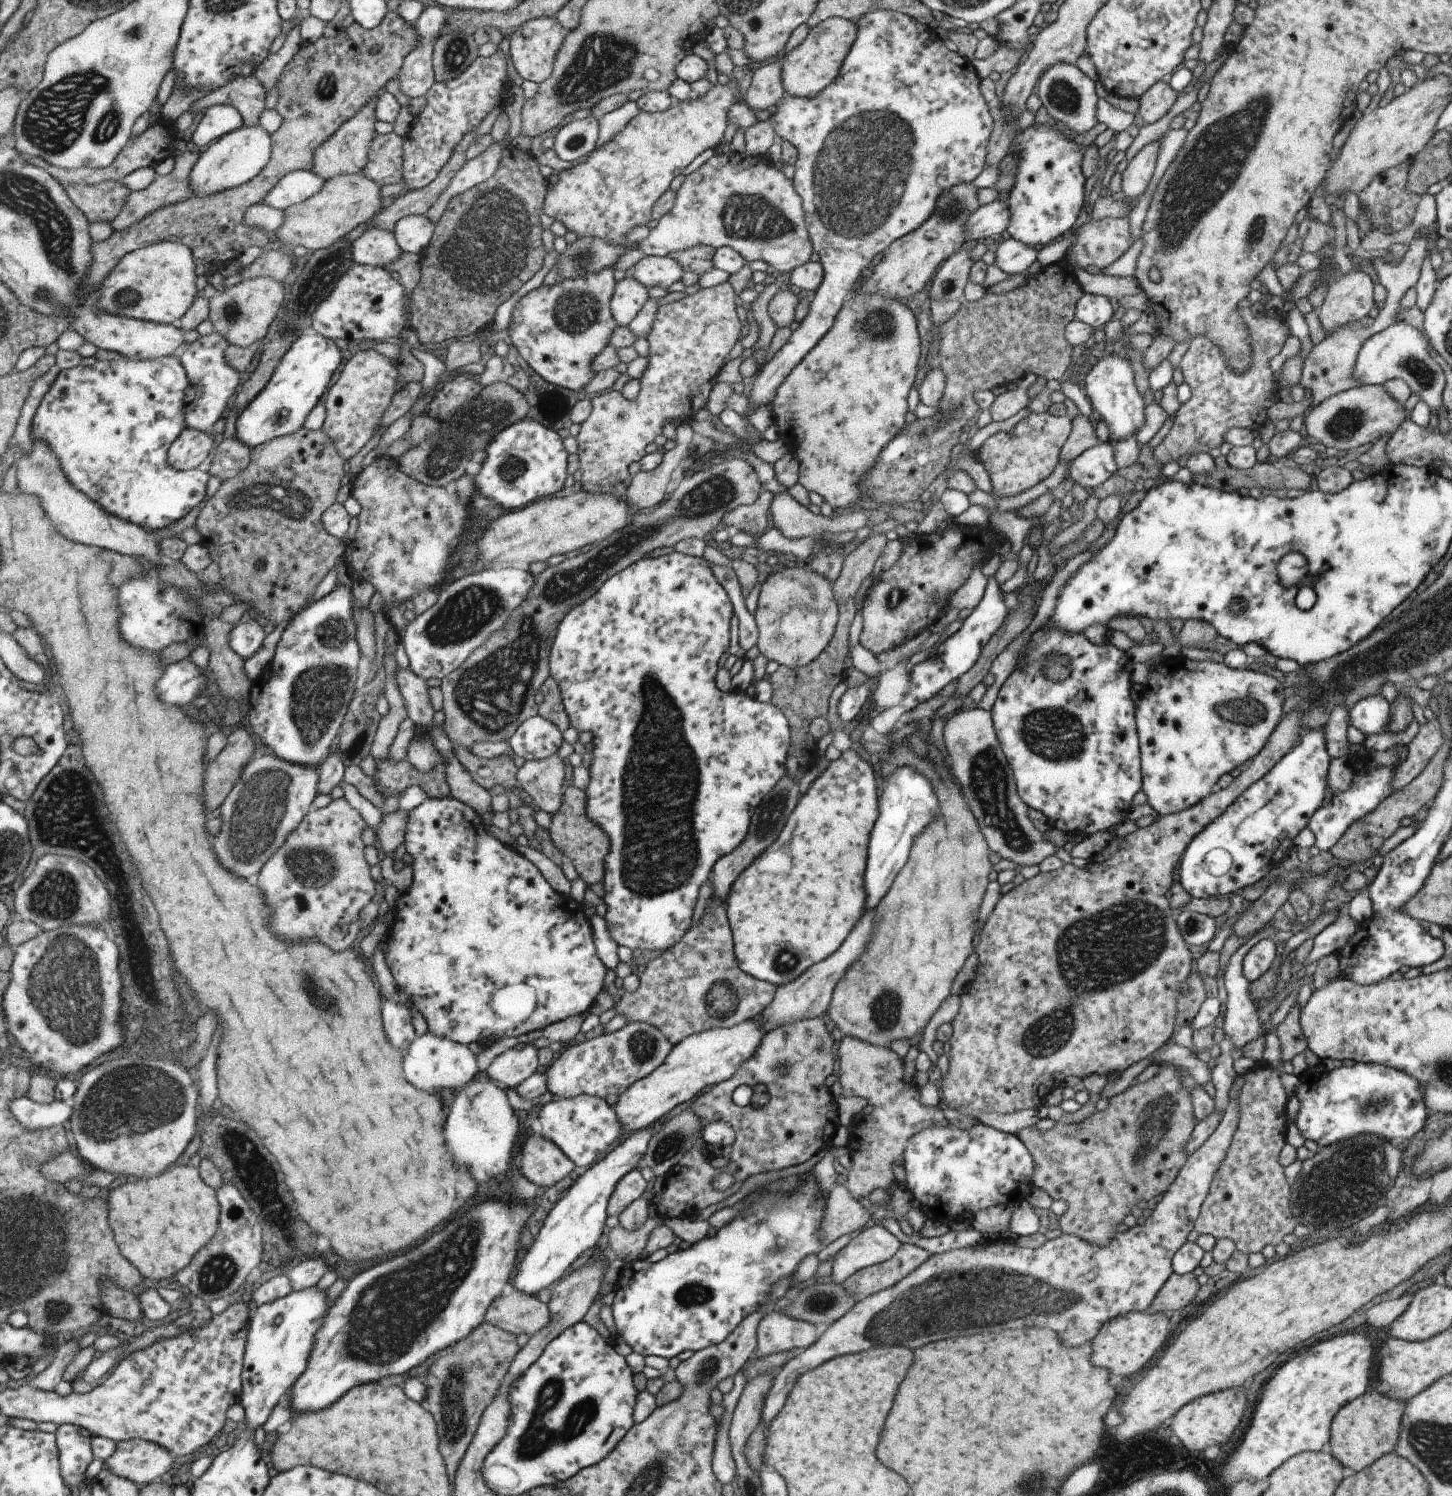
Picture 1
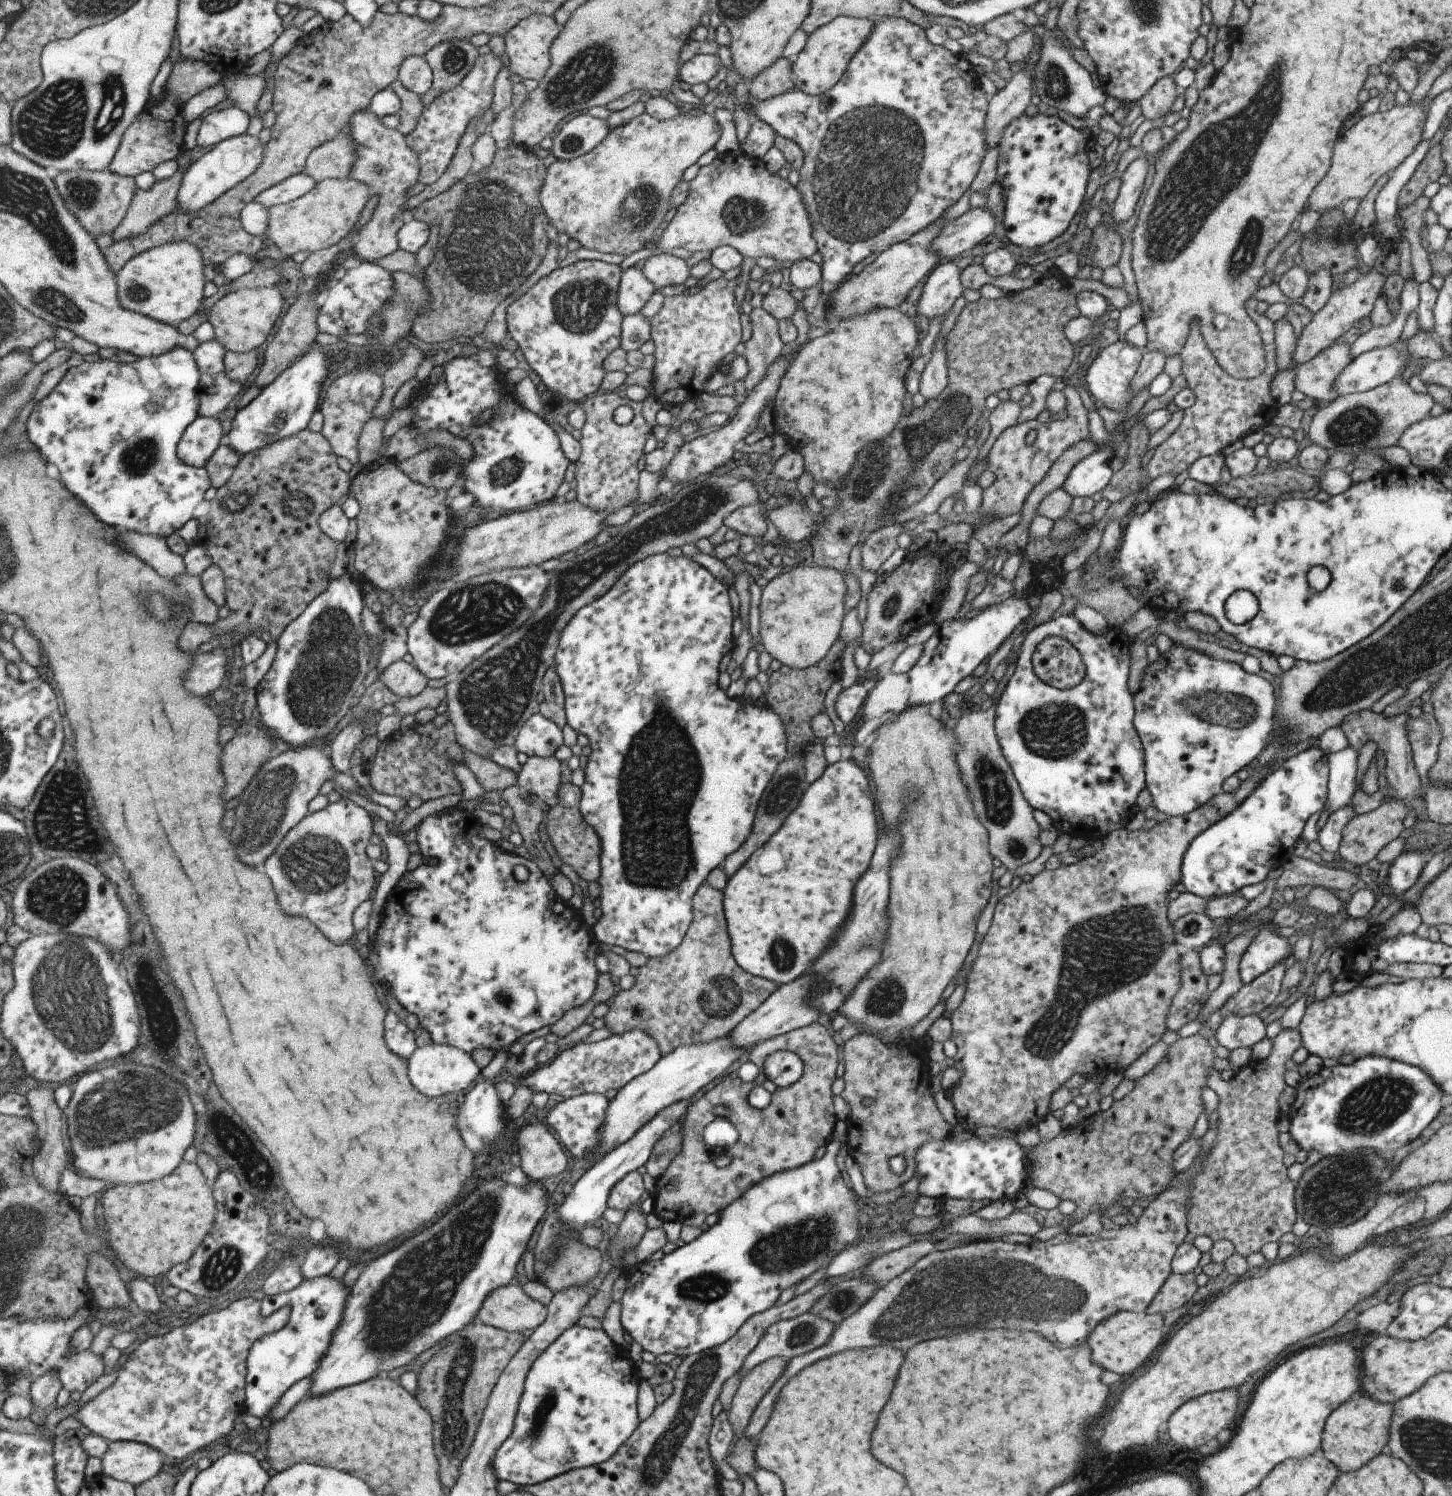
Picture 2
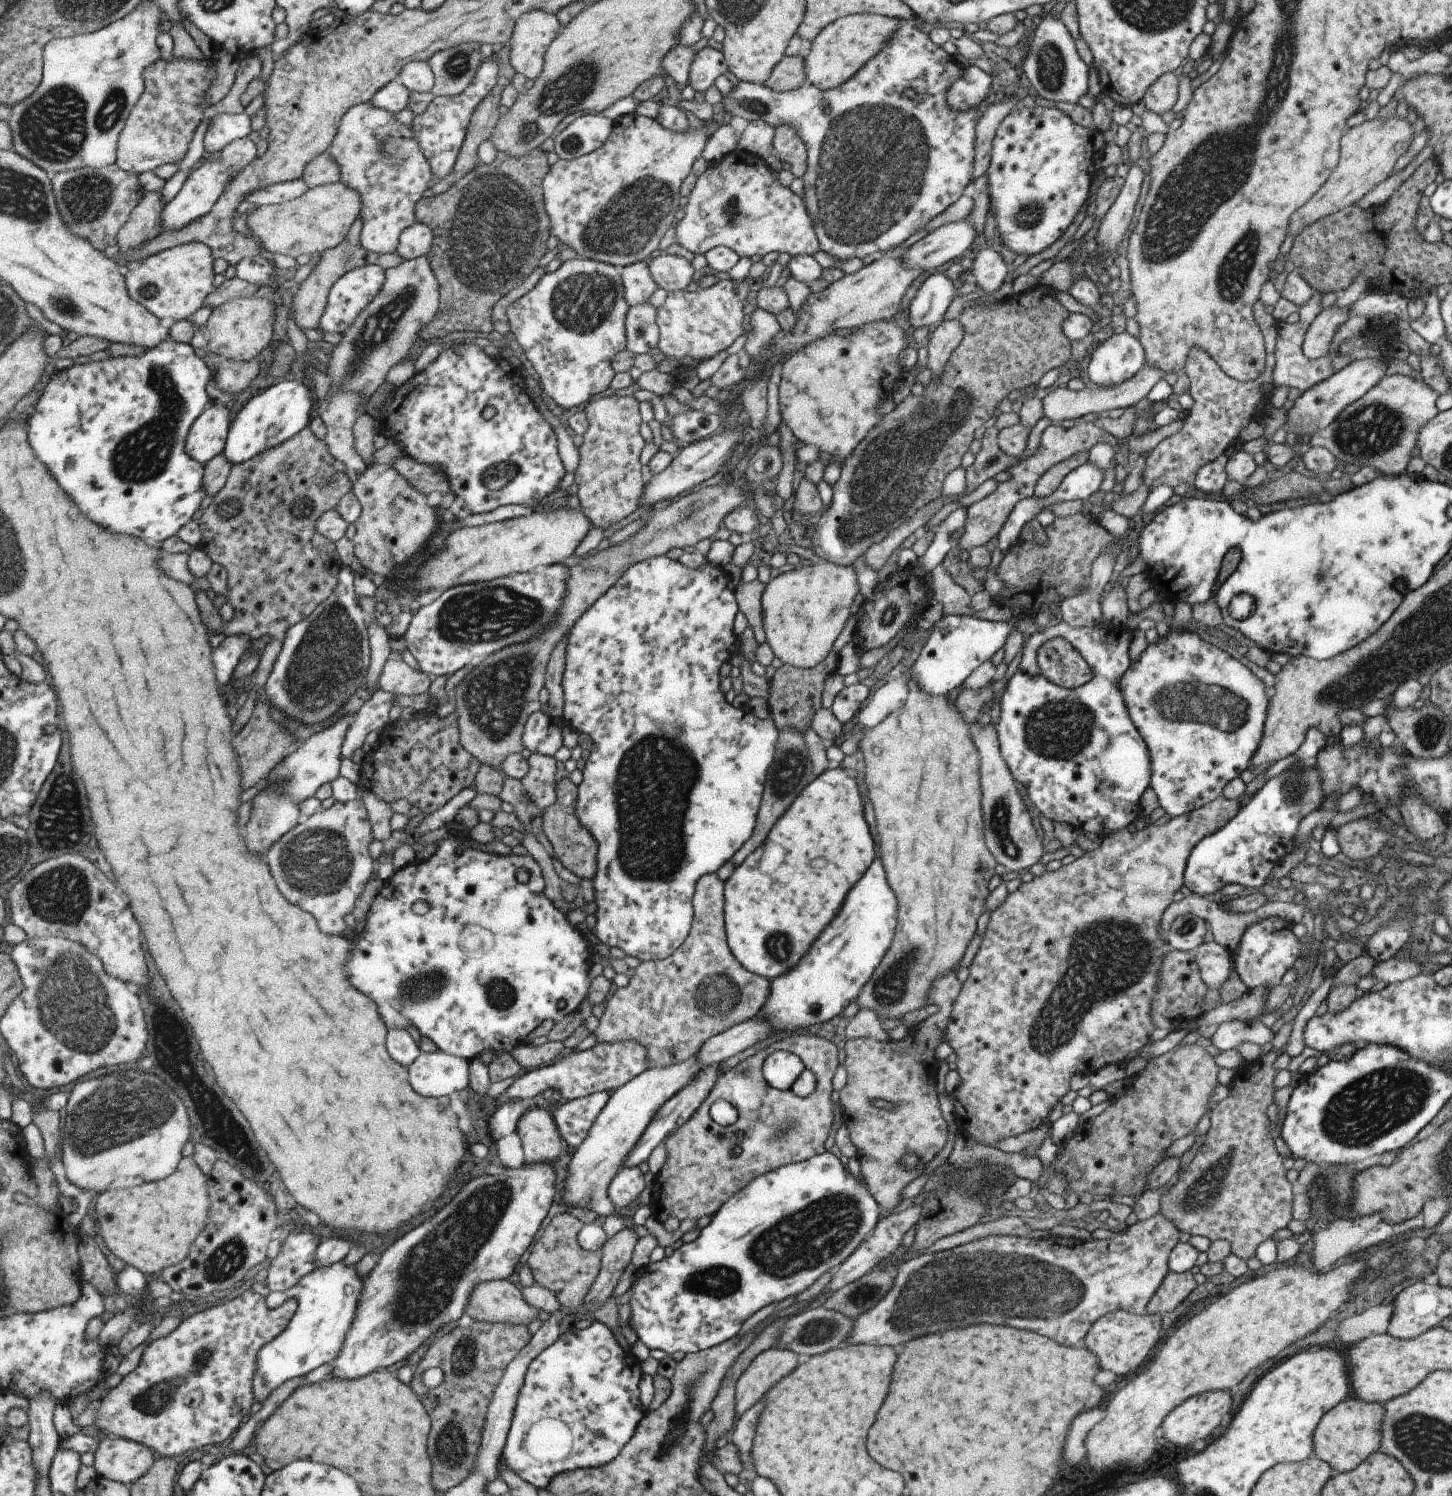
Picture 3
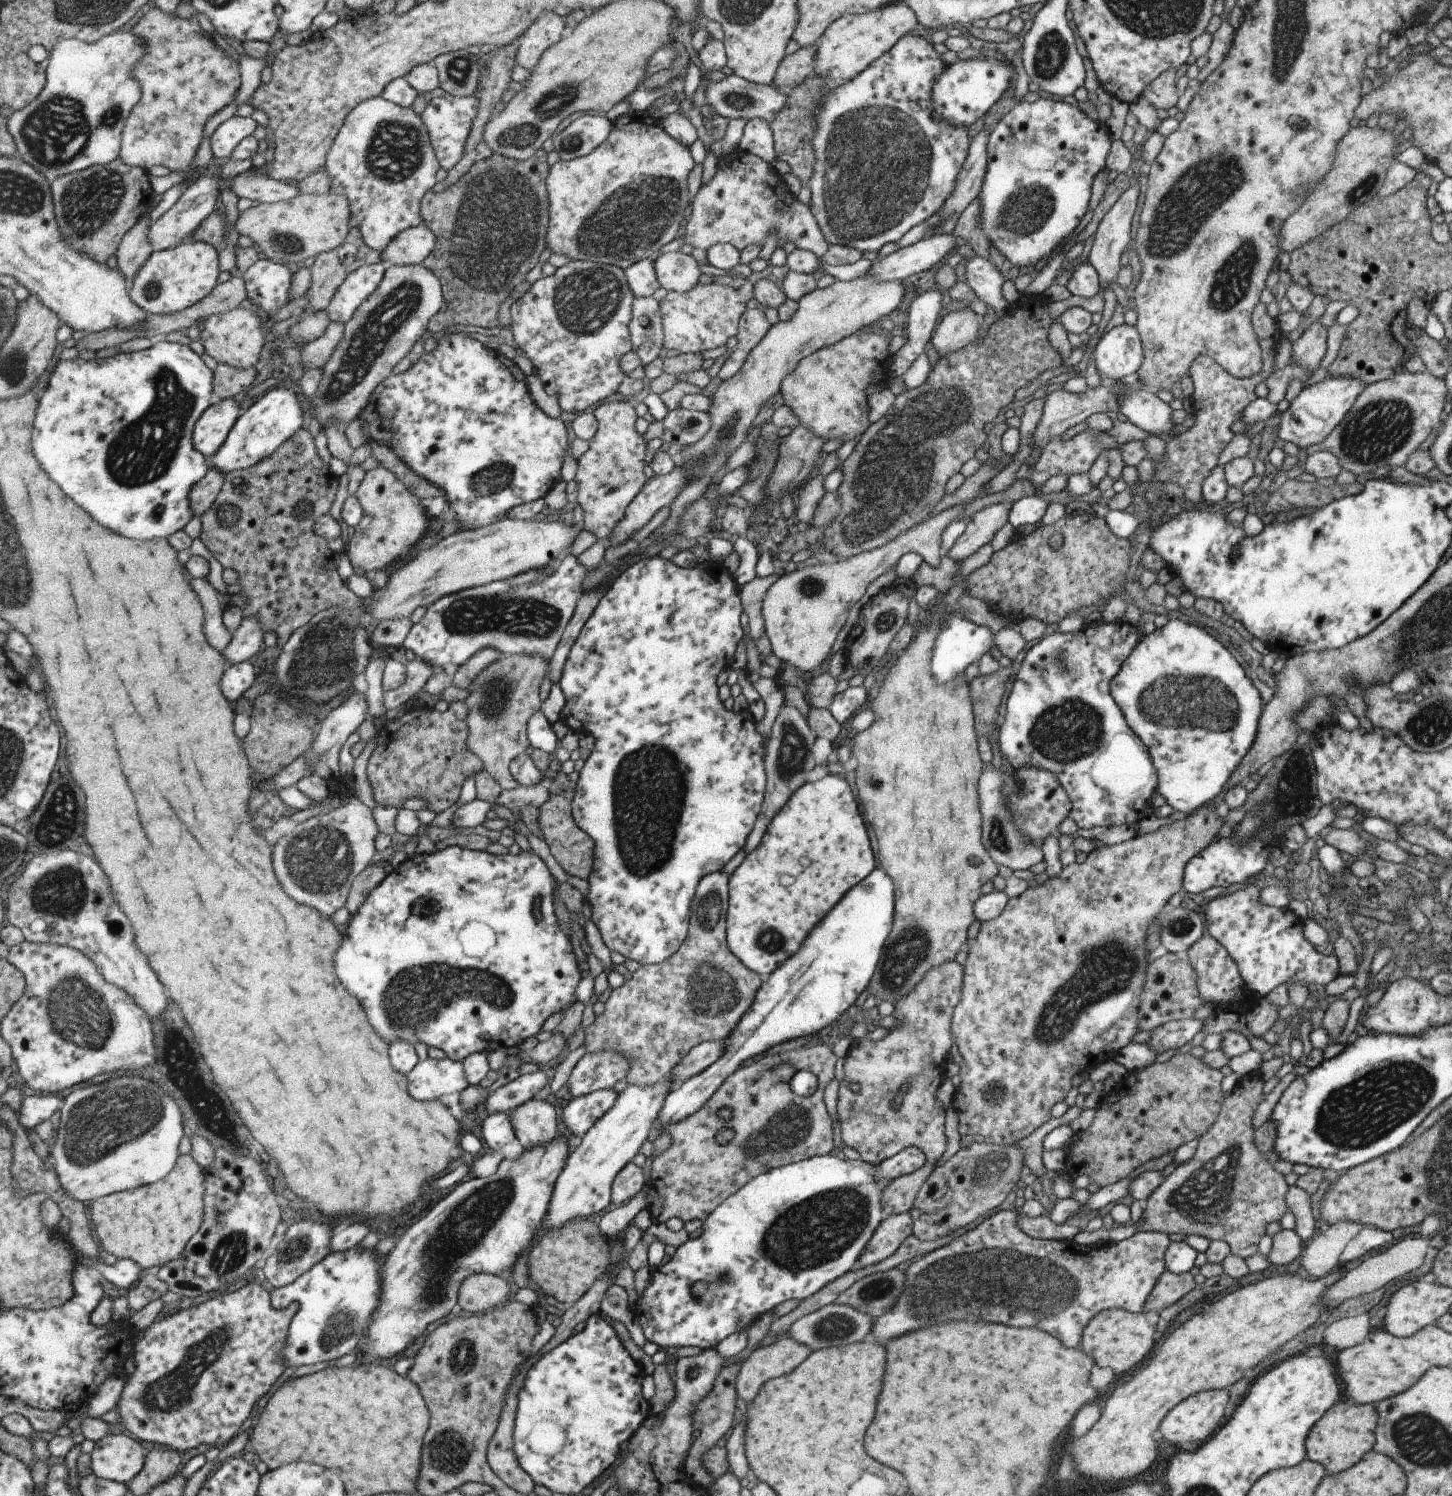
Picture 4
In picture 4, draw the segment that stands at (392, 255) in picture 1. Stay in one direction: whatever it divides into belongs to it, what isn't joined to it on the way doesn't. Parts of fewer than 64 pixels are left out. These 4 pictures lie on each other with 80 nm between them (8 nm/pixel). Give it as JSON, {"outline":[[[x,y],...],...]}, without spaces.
{"outline":[[[379,95],[361,103],[348,116],[328,154],[325,168],[332,179],[331,192],[348,196],[352,224],[361,231],[371,248],[383,252],[401,231],[424,224],[422,204],[439,184],[437,172],[442,166],[422,113],[417,114],[412,107],[398,105]]]}

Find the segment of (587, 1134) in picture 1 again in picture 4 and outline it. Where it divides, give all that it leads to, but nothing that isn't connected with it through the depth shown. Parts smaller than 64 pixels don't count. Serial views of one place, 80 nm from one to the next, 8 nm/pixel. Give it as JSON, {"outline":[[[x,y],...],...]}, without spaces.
{"outline":[[[608,1088],[571,1098],[562,1112],[566,1130],[583,1138],[595,1121],[613,1106],[617,1095],[614,1089]]]}

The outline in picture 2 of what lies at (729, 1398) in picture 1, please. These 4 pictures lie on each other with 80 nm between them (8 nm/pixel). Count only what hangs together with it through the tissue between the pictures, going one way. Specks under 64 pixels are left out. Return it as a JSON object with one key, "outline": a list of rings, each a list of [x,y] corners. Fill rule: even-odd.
{"outline":[[[804,1312],[792,1319],[777,1321],[770,1324],[769,1328],[763,1333],[763,1336],[758,1340],[756,1347],[745,1357],[745,1360],[740,1366],[740,1378],[747,1374],[753,1365],[759,1364],[768,1358],[778,1356],[792,1359],[811,1352],[819,1348],[822,1344],[826,1344],[831,1333],[837,1324],[823,1317],[814,1315],[813,1313]],[[727,1408],[727,1410],[721,1410],[712,1420],[707,1446],[717,1477],[725,1480],[737,1478],[736,1471],[727,1462],[729,1442],[732,1438],[733,1432],[729,1425],[729,1408]]]}

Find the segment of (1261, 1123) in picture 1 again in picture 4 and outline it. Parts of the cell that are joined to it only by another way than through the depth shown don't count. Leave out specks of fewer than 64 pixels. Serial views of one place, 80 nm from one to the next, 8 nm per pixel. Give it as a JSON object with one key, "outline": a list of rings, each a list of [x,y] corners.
{"outline":[[[1256,1072],[1252,1073],[1249,1077],[1241,1077],[1232,1090],[1223,1096],[1222,1105],[1219,1107],[1213,1124],[1209,1125],[1209,1128],[1203,1132],[1198,1140],[1193,1158],[1191,1158],[1189,1162],[1175,1167],[1172,1172],[1160,1182],[1159,1186],[1157,1186],[1157,1188],[1146,1198],[1146,1205],[1140,1214],[1141,1220],[1139,1220],[1136,1229],[1137,1231],[1155,1231],[1156,1233],[1163,1233],[1167,1236],[1171,1233],[1185,1235],[1194,1234],[1205,1237],[1208,1241],[1223,1241],[1229,1245],[1231,1255],[1237,1255],[1244,1259],[1246,1256],[1251,1256],[1257,1251],[1257,1243],[1265,1234],[1265,1224],[1267,1224],[1267,1222],[1279,1222],[1282,1215],[1287,1212],[1284,1196],[1289,1187],[1283,1181],[1283,1175],[1276,1172],[1272,1165],[1263,1159],[1263,1155],[1257,1152],[1255,1144],[1252,1142],[1252,1134],[1254,1130],[1251,1130],[1251,1116],[1256,1109],[1257,1104],[1265,1097],[1261,1096],[1262,1084],[1255,1081],[1255,1076]]]}

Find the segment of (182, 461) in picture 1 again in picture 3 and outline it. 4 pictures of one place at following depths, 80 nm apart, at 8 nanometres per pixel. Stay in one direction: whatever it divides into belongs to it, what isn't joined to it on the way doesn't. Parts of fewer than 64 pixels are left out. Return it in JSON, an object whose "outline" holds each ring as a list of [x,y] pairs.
{"outline":[[[219,403],[205,409],[193,423],[186,449],[201,464],[206,465],[224,452],[231,431],[231,410]]]}

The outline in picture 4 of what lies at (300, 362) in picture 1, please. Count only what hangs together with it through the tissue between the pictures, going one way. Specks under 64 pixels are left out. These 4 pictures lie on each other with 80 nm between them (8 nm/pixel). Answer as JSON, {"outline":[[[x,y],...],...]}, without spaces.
{"outline":[[[288,384],[273,389],[265,396],[260,396],[240,416],[236,426],[229,433],[223,447],[209,459],[209,465],[227,474],[236,470],[254,467],[263,459],[269,458],[286,440],[297,431],[305,429],[307,416],[299,400],[300,394]]]}

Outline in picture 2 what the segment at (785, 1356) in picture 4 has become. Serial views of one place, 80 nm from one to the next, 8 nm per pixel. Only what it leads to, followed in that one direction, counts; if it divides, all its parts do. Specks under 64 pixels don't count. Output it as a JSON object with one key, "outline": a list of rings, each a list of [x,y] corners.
{"outline":[[[774,1356],[753,1365],[753,1368],[740,1378],[733,1393],[729,1408],[729,1425],[733,1435],[741,1437],[753,1410],[771,1385],[784,1373],[789,1359]]]}

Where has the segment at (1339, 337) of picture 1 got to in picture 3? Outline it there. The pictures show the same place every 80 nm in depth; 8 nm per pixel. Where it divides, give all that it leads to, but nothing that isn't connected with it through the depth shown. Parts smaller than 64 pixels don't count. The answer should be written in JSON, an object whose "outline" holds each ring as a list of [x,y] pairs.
{"outline":[[[1313,292],[1311,298],[1298,308],[1299,319],[1296,323],[1285,324],[1281,322],[1277,331],[1276,343],[1274,344],[1274,367],[1271,375],[1271,384],[1273,388],[1275,387],[1285,387],[1285,388],[1297,388],[1303,392],[1307,389],[1312,389],[1312,386],[1315,386],[1318,382],[1321,382],[1323,379],[1326,379],[1328,376],[1331,376],[1333,370],[1330,368],[1330,361],[1335,356],[1329,358],[1329,356],[1324,356],[1319,358],[1305,358],[1301,352],[1301,342],[1303,336],[1309,326],[1313,321],[1316,315],[1322,311],[1320,304],[1320,297],[1325,293]]]}

